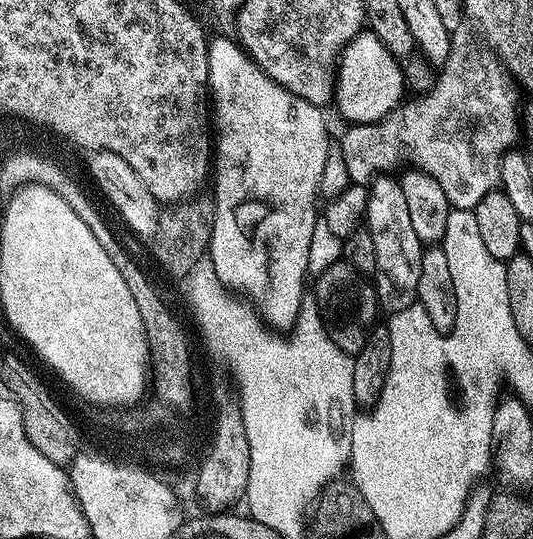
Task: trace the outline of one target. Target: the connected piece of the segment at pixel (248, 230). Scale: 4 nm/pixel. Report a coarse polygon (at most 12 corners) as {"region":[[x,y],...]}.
{"region":[[212,37],[210,263],[303,306],[324,111]]}

